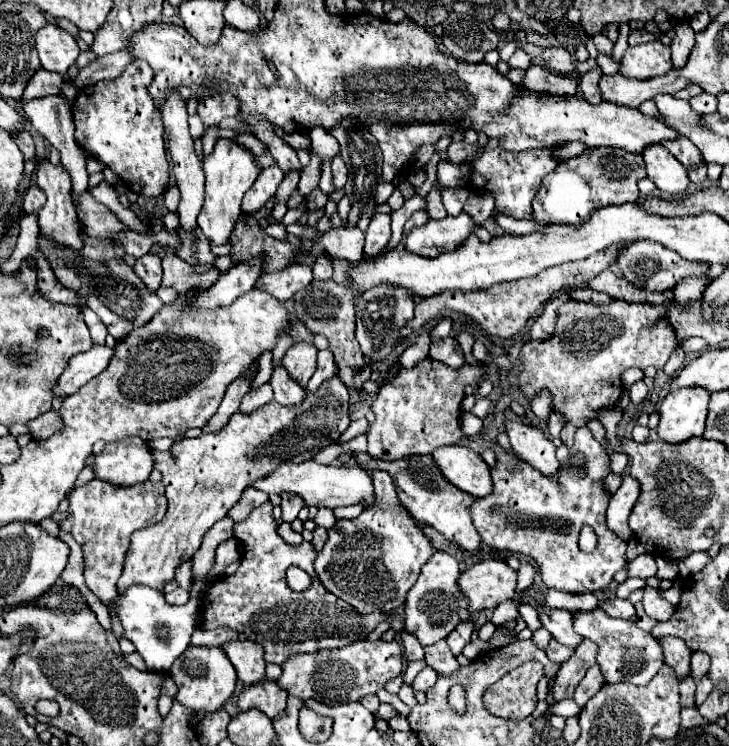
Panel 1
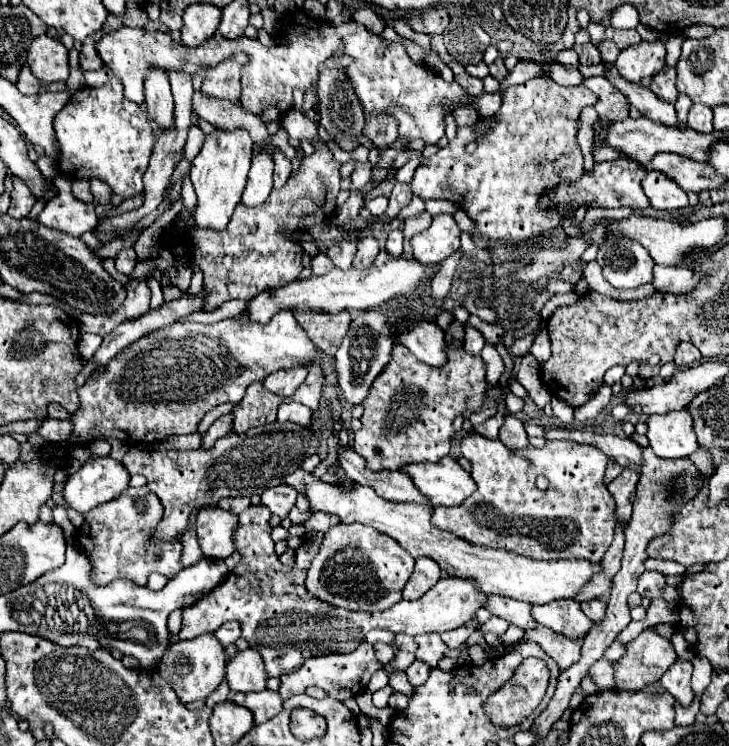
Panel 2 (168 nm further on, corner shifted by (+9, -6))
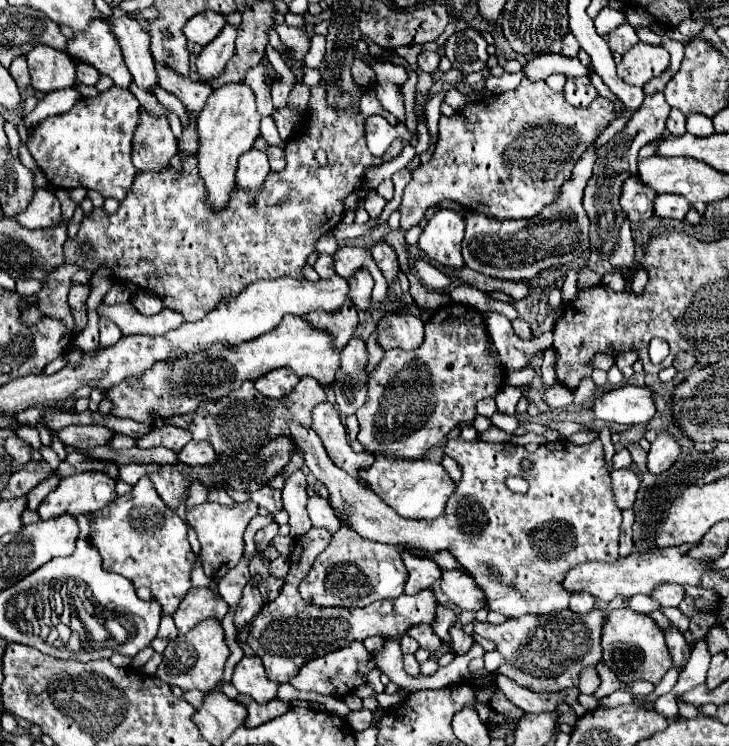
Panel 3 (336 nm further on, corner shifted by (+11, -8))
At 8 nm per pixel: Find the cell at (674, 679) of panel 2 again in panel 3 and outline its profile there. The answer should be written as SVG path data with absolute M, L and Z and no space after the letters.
M670 624L670 628L664 632L664 638L666 638L666 646L668 646L670 654L672 654L674 664L678 668L684 668L686 660L690 656L690 646L688 646L686 638L680 634L680 630L674 624Z

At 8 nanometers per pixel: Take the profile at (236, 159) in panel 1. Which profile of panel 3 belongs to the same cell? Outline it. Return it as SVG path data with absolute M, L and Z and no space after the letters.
M246 82L224 84L216 88L208 98L208 104L202 108L196 124L200 132L200 148L196 152L196 158L200 166L200 176L208 190L206 202L214 210L220 210L224 204L228 204L228 196L232 188L236 188L236 162L244 152L252 148L254 140L258 138L260 118L262 116L256 110L256 96Z

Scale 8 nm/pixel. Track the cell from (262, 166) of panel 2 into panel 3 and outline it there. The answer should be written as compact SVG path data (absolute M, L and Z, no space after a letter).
M256 148L244 152L238 160L238 170L236 170L236 186L244 190L254 190L260 188L264 178L268 176L270 166L268 166L268 156L266 152L260 152Z

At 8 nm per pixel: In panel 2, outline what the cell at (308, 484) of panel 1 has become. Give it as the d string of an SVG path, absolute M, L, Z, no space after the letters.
M296 470L294 474L288 474L284 478L284 484L296 488L300 494L304 494L310 502L310 512L330 512L336 514L344 524L368 524L376 528L382 534L392 536L402 548L406 548L414 558L428 556L438 566L448 572L450 576L460 578L474 578L486 594L498 594L516 598L528 604L548 604L560 598L572 598L594 574L600 572L600 564L592 564L586 560L530 560L520 554L512 554L506 550L494 550L486 546L474 546L446 530L436 528L430 518L432 510L422 504L396 504L386 502L380 498L370 486L362 486L352 482L350 488L336 484L336 482L324 482L312 472Z

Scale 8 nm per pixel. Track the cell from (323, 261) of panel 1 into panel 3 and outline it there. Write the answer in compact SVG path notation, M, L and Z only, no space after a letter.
M318 254L318 262L314 266L314 270L320 274L320 278L332 278L334 272L334 258L330 254Z

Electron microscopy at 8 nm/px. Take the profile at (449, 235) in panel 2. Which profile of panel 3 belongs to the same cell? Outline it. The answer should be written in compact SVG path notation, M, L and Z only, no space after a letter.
M442 208L436 216L428 222L426 230L420 236L420 250L442 268L462 268L462 252L460 244L464 238L464 216L454 210Z

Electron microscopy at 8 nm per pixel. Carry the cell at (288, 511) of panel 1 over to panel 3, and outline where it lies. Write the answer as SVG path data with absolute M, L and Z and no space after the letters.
M262 486L262 488L254 490L254 492L250 492L250 500L254 500L258 506L266 508L272 514L282 510L282 498L280 496L282 496L280 490L272 490L268 486Z

